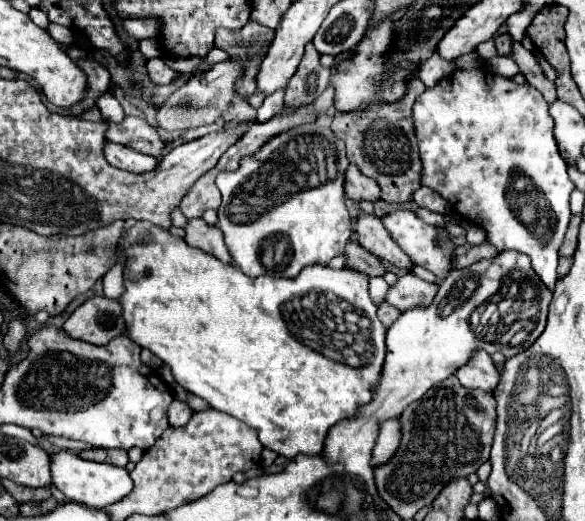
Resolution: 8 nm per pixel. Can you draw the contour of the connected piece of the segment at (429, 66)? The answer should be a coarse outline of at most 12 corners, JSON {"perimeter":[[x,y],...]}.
{"perimeter":[[435,54],[417,76],[431,88],[453,72],[453,64]]}

